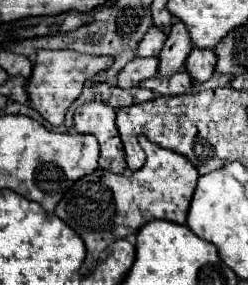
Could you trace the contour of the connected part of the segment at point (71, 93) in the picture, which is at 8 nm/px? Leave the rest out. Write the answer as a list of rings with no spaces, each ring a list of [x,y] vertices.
[[[39,49],[37,51],[37,59],[35,59],[35,67],[33,67],[33,75],[29,77],[27,83],[27,93],[29,93],[29,101],[31,107],[35,107],[43,119],[47,119],[51,125],[61,125],[65,119],[65,113],[69,109],[69,105],[81,95],[83,83],[97,75],[103,69],[109,69],[109,65],[113,63],[113,57],[109,55],[83,55],[71,49],[61,49],[61,51],[51,51],[51,49]]]

